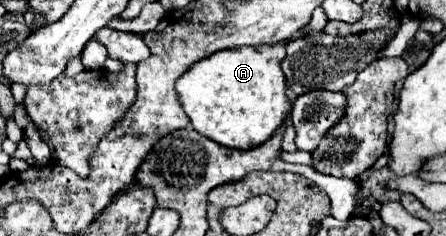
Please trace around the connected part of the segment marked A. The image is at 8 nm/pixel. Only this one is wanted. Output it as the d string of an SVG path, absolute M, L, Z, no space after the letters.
M288 40L264 48L222 50L198 60L190 72L184 72L176 80L176 92L194 130L222 146L238 150L250 150L266 142L290 114L280 68L286 44Z

